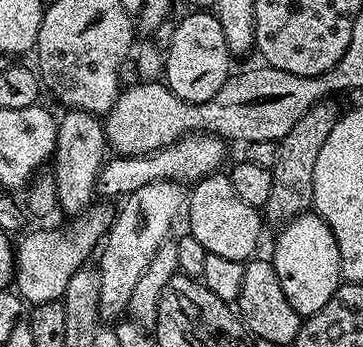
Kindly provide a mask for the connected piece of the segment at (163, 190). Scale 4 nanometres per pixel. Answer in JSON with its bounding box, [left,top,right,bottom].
[97,181,185,320]

